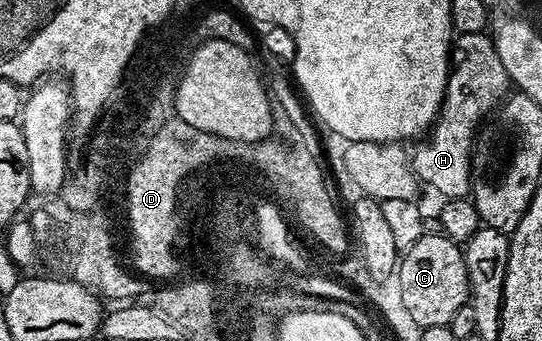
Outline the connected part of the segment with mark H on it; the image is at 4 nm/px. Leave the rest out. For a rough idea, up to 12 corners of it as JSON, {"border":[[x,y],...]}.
{"border":[[486,32],[453,37],[434,127],[414,173],[446,200],[471,195],[483,121],[512,83]]}

